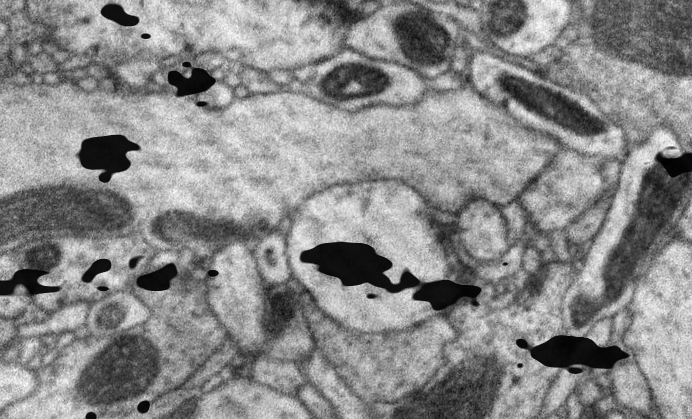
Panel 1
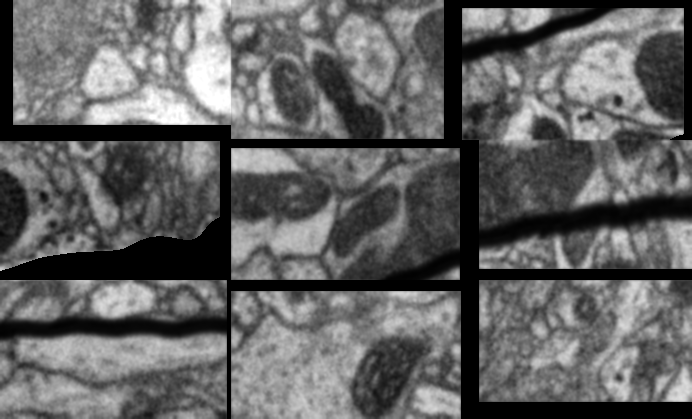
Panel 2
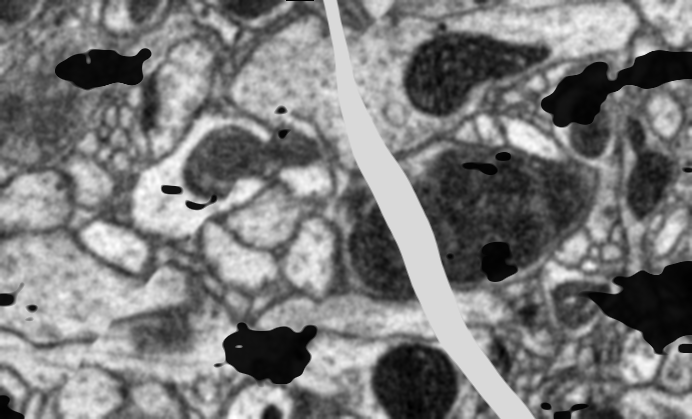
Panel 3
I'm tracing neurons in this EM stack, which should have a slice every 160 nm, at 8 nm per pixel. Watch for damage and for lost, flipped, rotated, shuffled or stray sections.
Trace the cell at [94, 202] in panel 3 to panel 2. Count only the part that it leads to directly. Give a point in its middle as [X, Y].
[108, 75]

